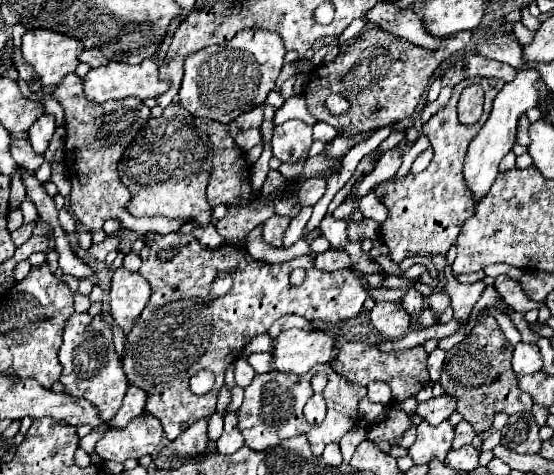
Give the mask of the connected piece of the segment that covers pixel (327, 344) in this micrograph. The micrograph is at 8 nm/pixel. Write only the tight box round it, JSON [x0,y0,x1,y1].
[274,330,334,374]

